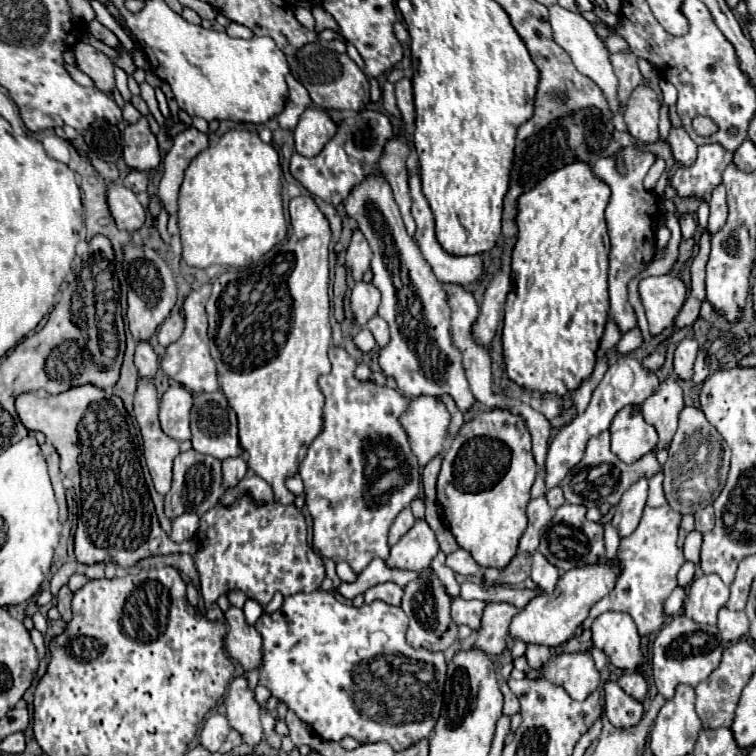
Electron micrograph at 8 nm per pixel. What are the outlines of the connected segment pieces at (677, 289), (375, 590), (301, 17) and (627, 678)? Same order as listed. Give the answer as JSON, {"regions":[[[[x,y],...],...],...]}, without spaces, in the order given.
{"regions":[[[[665,274],[643,278],[639,282],[639,294],[649,320],[649,330],[657,336],[675,326],[675,318],[687,298],[687,288],[681,278]]],[[[385,582],[379,586],[373,586],[365,592],[365,604],[371,604],[373,600],[383,600],[391,606],[399,606],[401,604],[401,596],[403,596],[403,588],[395,586],[393,582]]],[[[295,6],[295,18],[299,20],[301,26],[305,26],[307,30],[313,30],[315,28],[315,20],[313,20],[313,14],[309,8],[303,8],[303,6]]],[[[625,672],[619,680],[617,680],[617,684],[629,694],[629,696],[633,696],[633,698],[637,698],[637,700],[645,700],[645,694],[647,694],[647,682],[645,682],[645,678],[639,674],[639,672]]]]}

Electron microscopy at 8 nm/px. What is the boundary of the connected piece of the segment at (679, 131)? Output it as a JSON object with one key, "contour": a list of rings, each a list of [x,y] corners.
{"contour":[[[671,128],[671,132],[669,132],[669,144],[671,144],[675,160],[681,166],[691,166],[691,162],[695,162],[697,144],[689,138],[689,134],[683,128]]]}

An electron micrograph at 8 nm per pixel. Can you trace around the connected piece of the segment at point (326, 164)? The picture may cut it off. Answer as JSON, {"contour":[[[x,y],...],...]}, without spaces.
{"contour":[[[361,110],[355,116],[343,118],[343,122],[337,128],[337,134],[317,156],[305,158],[301,154],[293,154],[289,172],[313,196],[319,196],[325,202],[339,206],[351,194],[351,190],[359,186],[359,182],[379,174],[379,158],[383,156],[385,144],[391,138],[395,138],[393,126],[385,114],[375,110]]]}

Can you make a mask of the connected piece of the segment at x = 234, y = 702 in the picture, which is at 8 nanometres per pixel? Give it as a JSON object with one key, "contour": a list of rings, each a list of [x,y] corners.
{"contour":[[[239,676],[231,682],[225,706],[227,706],[227,720],[231,728],[241,732],[243,742],[259,744],[259,740],[263,738],[261,710],[253,690],[247,686],[245,676]]]}

